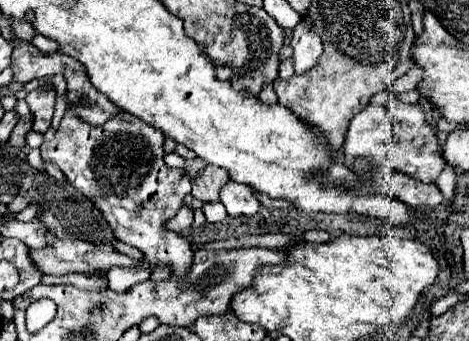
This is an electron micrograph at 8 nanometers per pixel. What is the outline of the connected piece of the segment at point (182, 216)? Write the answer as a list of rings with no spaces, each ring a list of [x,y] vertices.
[[[181,207],[177,211],[177,215],[167,221],[165,227],[171,229],[171,231],[175,231],[175,233],[181,233],[183,229],[191,227],[191,223],[193,223],[193,209],[191,207]]]

